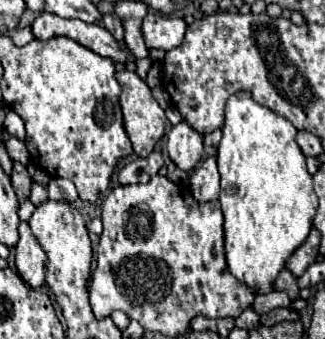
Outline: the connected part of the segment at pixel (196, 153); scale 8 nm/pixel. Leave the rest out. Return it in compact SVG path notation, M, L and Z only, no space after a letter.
M181 121L167 135L167 151L179 169L191 171L205 153L203 137L187 121Z

